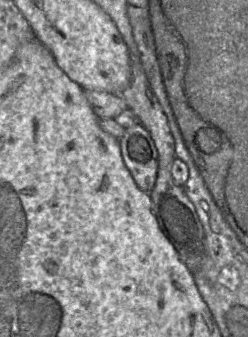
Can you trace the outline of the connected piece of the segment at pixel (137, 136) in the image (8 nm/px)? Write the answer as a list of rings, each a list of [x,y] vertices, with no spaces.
[[[137,123],[125,129],[119,145],[123,162],[136,185],[149,194],[158,170],[158,151],[149,132]]]

